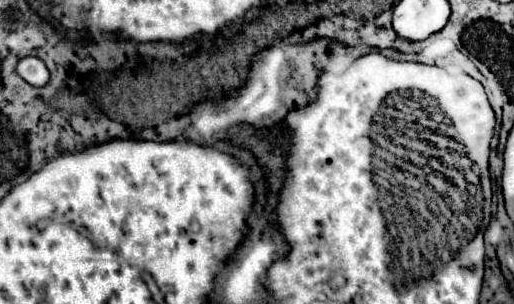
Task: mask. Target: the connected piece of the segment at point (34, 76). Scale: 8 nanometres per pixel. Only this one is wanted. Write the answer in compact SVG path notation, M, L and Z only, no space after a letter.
M28 56L28 58L22 58L16 72L32 86L44 86L50 78L48 74L48 68L46 64L40 60L40 58L34 58L34 56Z

